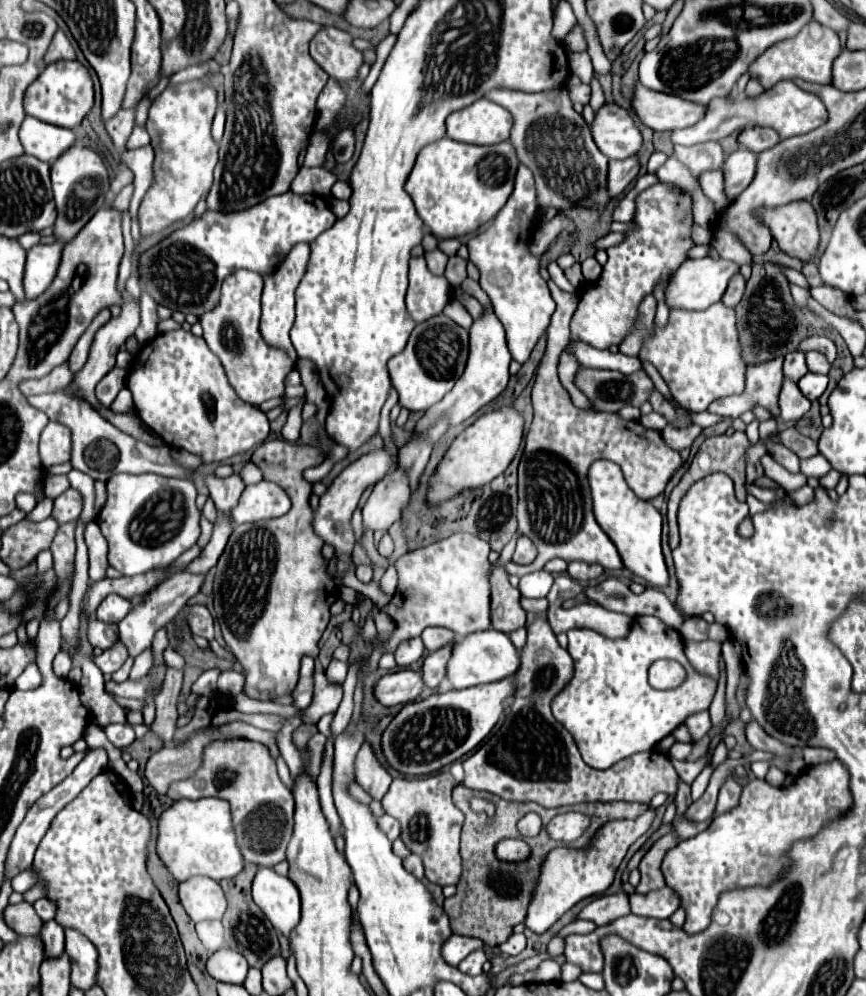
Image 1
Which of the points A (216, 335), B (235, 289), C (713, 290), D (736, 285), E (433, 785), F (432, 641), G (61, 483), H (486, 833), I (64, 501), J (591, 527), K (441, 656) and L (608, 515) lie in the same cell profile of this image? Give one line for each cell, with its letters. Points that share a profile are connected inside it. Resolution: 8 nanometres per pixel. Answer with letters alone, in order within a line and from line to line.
A B
C
D
E
F
G
H
I
J
K
L

